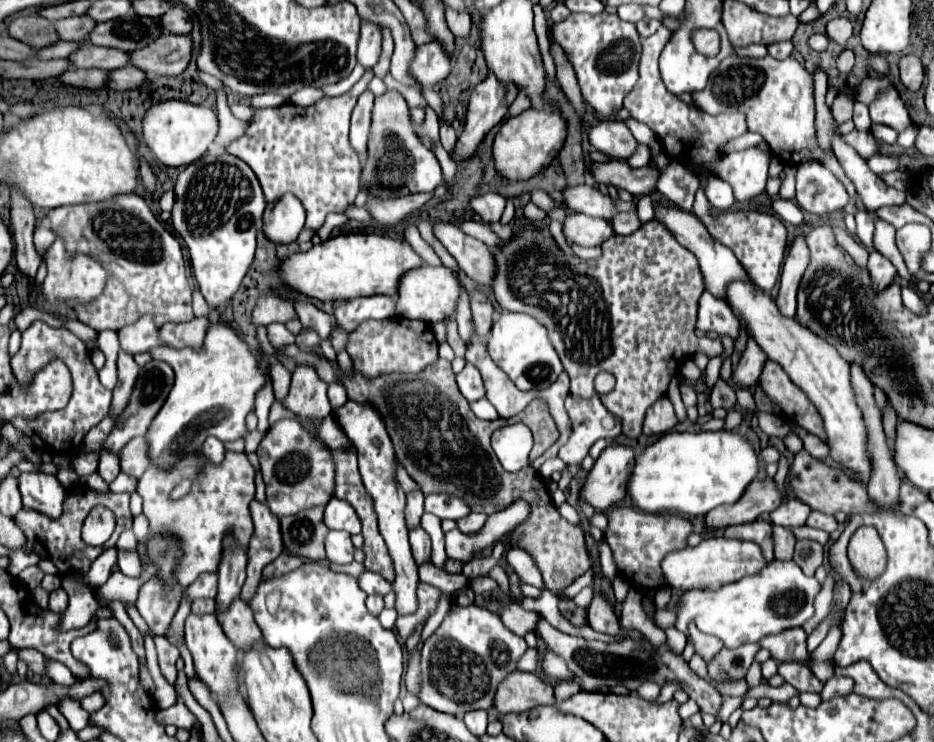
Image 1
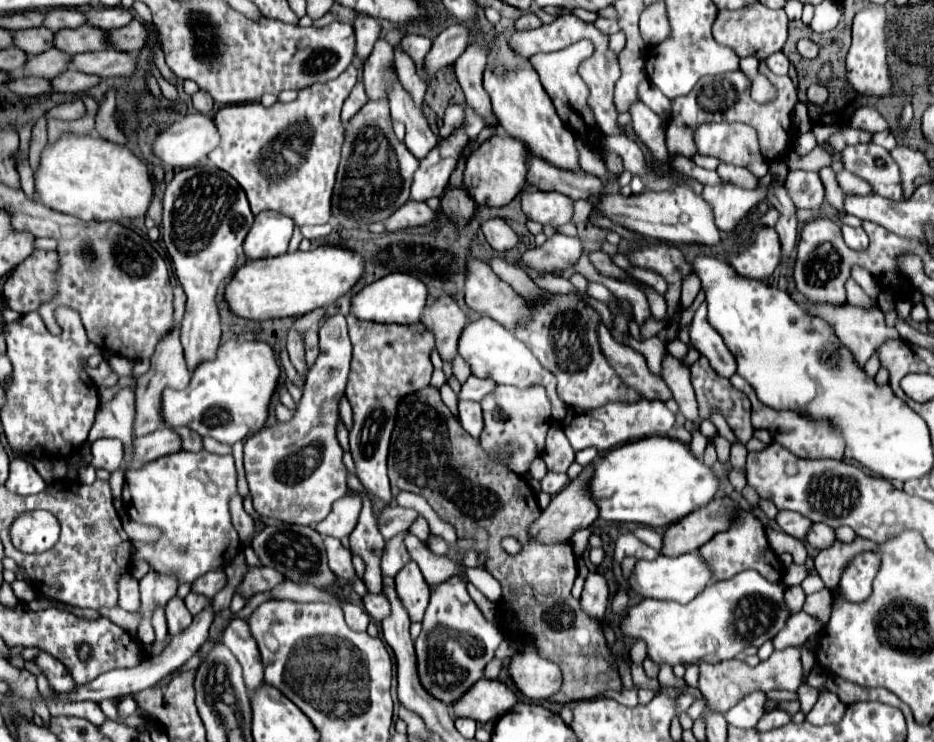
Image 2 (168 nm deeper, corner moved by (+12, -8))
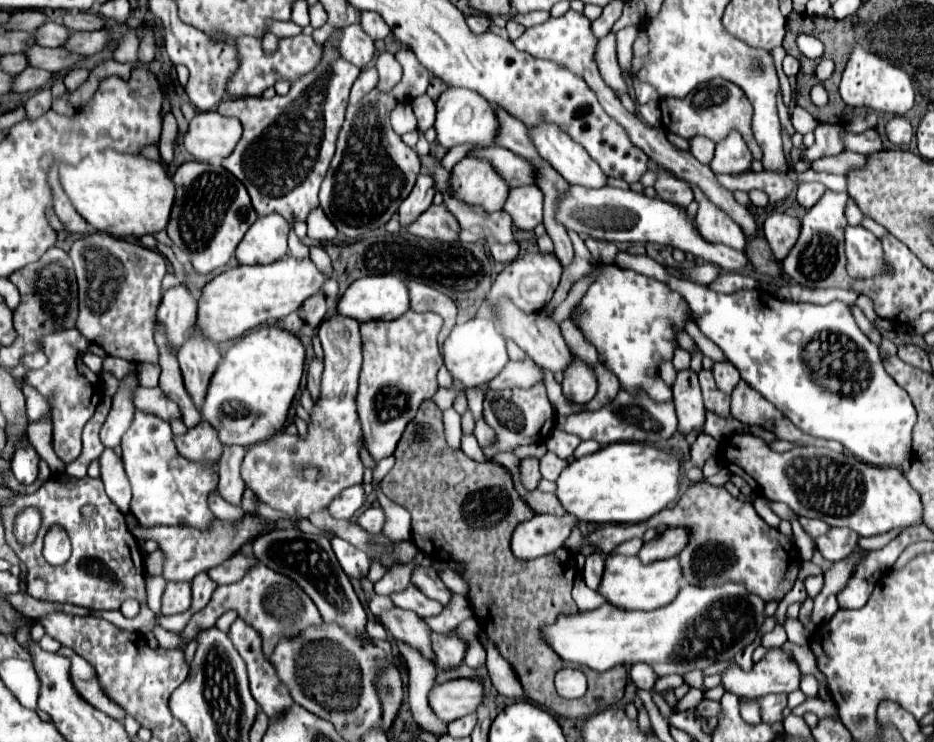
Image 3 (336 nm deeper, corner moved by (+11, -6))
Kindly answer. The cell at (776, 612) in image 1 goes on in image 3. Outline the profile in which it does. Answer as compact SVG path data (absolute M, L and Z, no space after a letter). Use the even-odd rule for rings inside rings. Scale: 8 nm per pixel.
M724 583L720 587L682 587L676 599L664 607L652 611L624 611L614 605L600 605L592 611L560 613L552 625L542 627L544 641L552 651L566 663L584 665L594 671L608 671L616 665L632 667L634 663L646 663L654 669L658 677L664 675L684 675L692 669L706 669L712 663L732 659L742 647L754 643L756 633L764 621L764 601L748 593L740 583Z

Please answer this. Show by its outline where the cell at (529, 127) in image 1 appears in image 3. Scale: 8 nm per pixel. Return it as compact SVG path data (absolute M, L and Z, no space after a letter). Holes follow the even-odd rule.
M464 157L450 173L450 189L460 201L480 205L484 211L500 211L508 197L508 183L488 167L486 161L476 157Z

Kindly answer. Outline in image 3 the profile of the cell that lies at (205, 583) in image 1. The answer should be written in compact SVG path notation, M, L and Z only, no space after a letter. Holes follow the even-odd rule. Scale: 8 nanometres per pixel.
M236 553L234 557L226 559L222 565L214 567L208 571L208 575L218 583L218 585L228 585L240 581L248 569L256 565L256 557L252 553Z

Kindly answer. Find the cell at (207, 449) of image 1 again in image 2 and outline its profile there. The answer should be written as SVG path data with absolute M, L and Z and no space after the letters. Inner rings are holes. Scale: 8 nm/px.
M179 427L179 431L175 431L181 437L181 445L185 451L201 451L203 449L203 439L199 435L195 435L195 431L187 431L185 427Z

